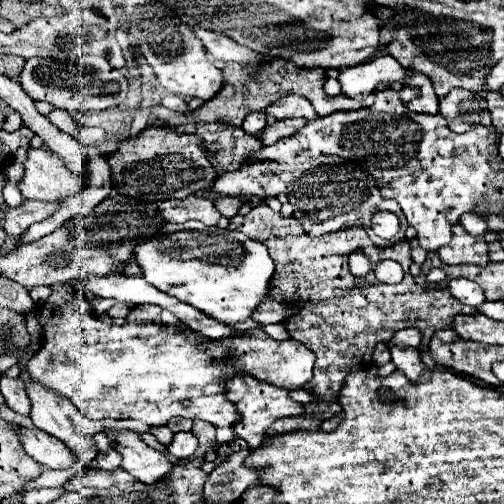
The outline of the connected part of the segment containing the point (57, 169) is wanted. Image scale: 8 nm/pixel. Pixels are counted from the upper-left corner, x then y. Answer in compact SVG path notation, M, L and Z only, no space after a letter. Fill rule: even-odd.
M28 149L20 191L26 199L56 201L82 191L84 181L74 175L50 149Z

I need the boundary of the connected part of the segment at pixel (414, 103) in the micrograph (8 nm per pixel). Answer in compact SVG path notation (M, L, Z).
M408 73L408 79L400 91L400 97L404 99L406 107L416 113L438 113L438 97L434 93L434 87L426 75L420 73Z

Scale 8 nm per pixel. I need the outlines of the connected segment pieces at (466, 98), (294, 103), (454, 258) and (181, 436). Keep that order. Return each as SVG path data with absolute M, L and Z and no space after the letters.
M452 89L440 99L440 115L456 133L464 133L474 125L490 125L490 111L486 99L468 89Z
M288 95L278 99L276 103L268 105L264 109L266 115L276 117L278 121L292 119L292 117L304 117L304 119L316 119L316 111L308 99L300 99L300 95Z
M468 233L454 235L448 245L438 249L438 255L446 265L470 263L470 265L486 267L490 261L486 241L482 237L472 237Z
M182 431L174 435L174 441L170 445L170 453L178 459L192 457L196 449L198 449L198 439L192 433L182 433Z

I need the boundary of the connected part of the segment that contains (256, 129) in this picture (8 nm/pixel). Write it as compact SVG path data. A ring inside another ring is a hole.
M260 111L260 113L252 113L244 119L242 123L242 129L248 133L248 135L260 135L266 127L266 115Z

